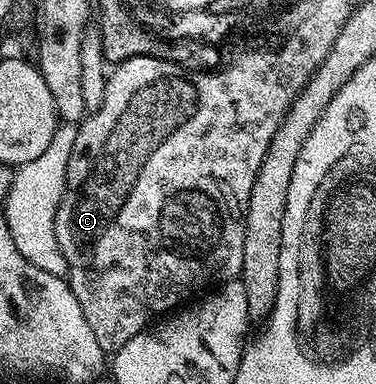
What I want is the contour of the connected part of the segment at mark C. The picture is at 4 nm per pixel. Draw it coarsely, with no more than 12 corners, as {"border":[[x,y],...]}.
{"border":[[340,28],[214,77],[109,71],[54,217],[96,344],[244,264]]}

